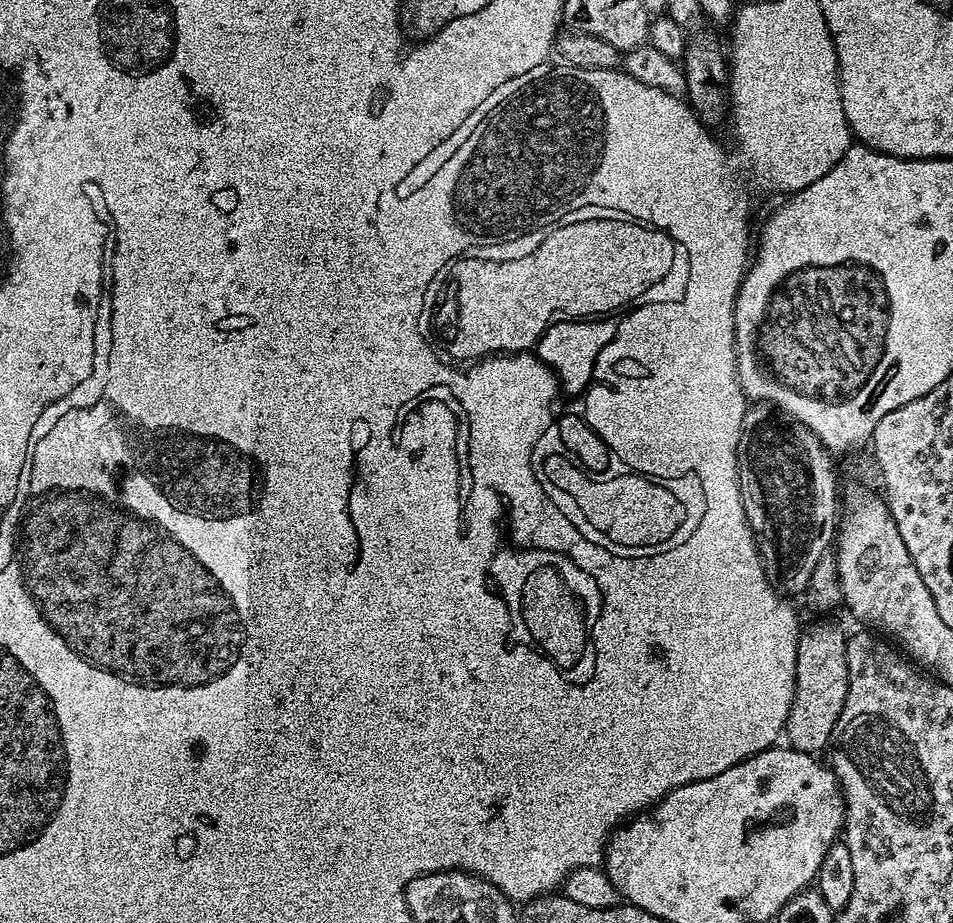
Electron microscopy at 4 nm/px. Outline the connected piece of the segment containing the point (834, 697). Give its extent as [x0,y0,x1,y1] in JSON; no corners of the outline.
[784,622,849,753]

